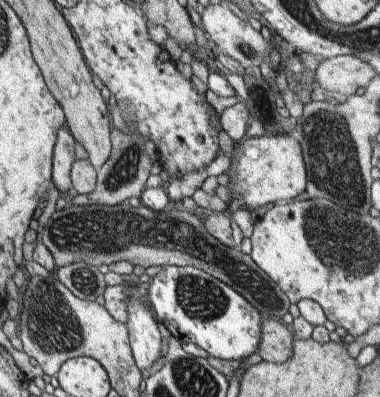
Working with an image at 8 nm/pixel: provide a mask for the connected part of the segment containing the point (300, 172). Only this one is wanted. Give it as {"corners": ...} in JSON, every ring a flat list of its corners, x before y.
{"corners":[[292,133,244,138,235,143,232,152,235,157,238,156,238,163,234,167,236,175,234,179,231,178,228,187,233,198,243,195,244,206,250,210,268,203,275,203,278,199,292,201,307,188,308,176,303,151,300,142]]}

